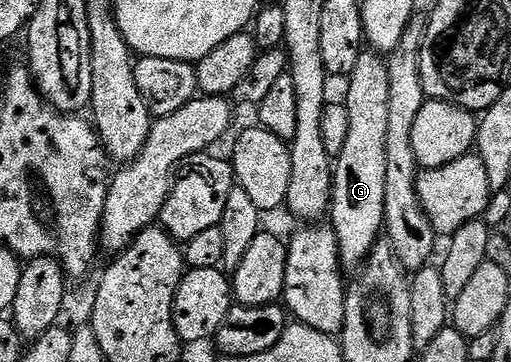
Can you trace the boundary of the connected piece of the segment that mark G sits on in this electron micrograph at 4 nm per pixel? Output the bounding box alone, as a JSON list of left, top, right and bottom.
[329,52,389,268]

